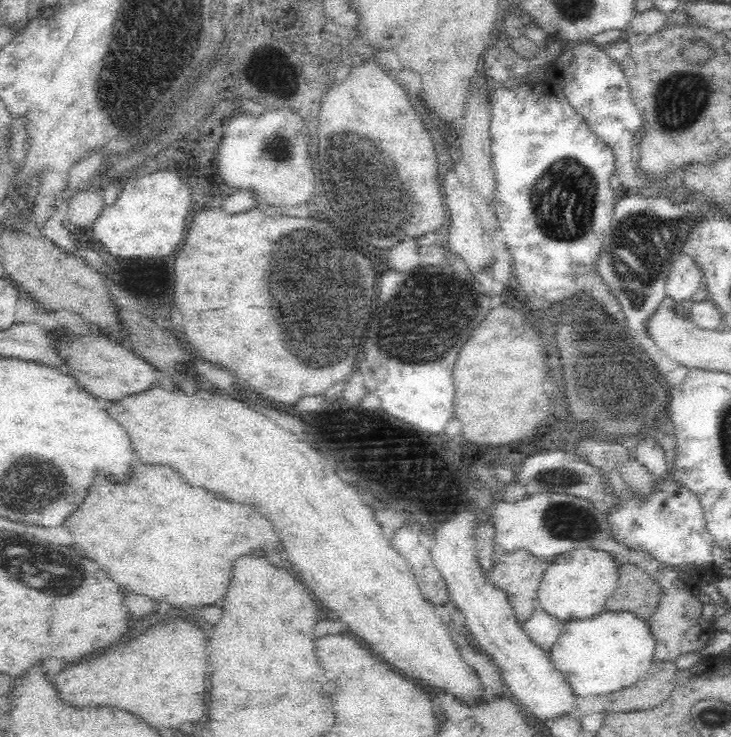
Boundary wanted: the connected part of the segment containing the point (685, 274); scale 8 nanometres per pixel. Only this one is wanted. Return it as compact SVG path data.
M681 253L670 262L665 292L668 297L681 303L691 298L704 283L701 266L690 256Z

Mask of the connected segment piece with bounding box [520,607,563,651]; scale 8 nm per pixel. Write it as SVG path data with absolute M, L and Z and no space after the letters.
M539 607L520 624L534 644L548 651L560 636L563 621Z

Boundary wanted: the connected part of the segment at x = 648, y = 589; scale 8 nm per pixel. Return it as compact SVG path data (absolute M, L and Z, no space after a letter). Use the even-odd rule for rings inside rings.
M626 562L619 567L617 587L607 602L614 610L632 610L647 619L656 608L660 595L661 586L645 568Z

